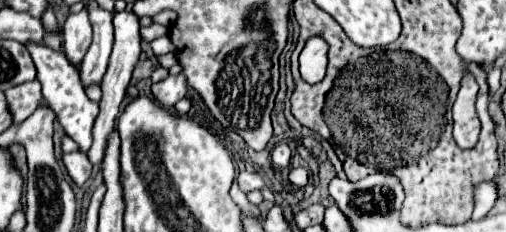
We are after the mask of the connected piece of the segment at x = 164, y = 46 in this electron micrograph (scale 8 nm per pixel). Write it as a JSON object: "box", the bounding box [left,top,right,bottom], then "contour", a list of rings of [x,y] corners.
{"box":[152,36,176,56],"contour":[[[160,36],[160,38],[152,40],[152,50],[154,50],[156,56],[162,56],[166,52],[176,52],[176,48],[174,48],[174,44],[168,36]]]}

